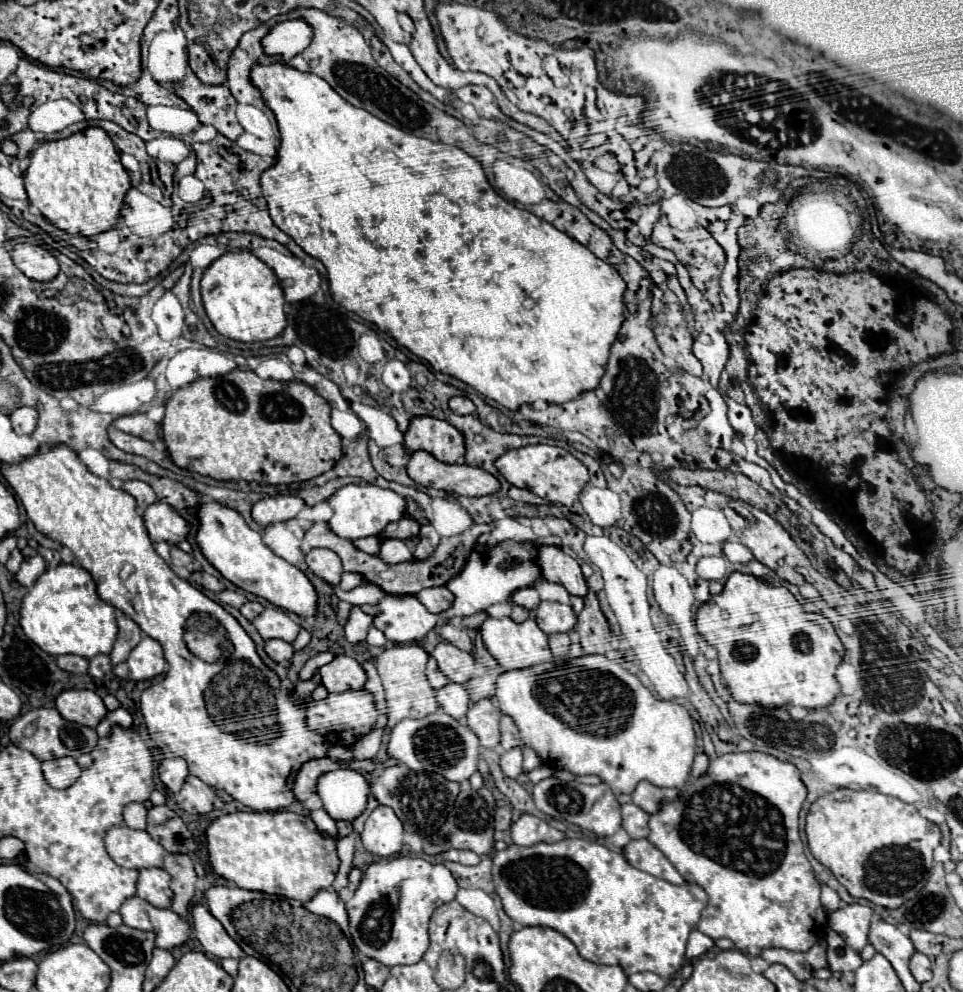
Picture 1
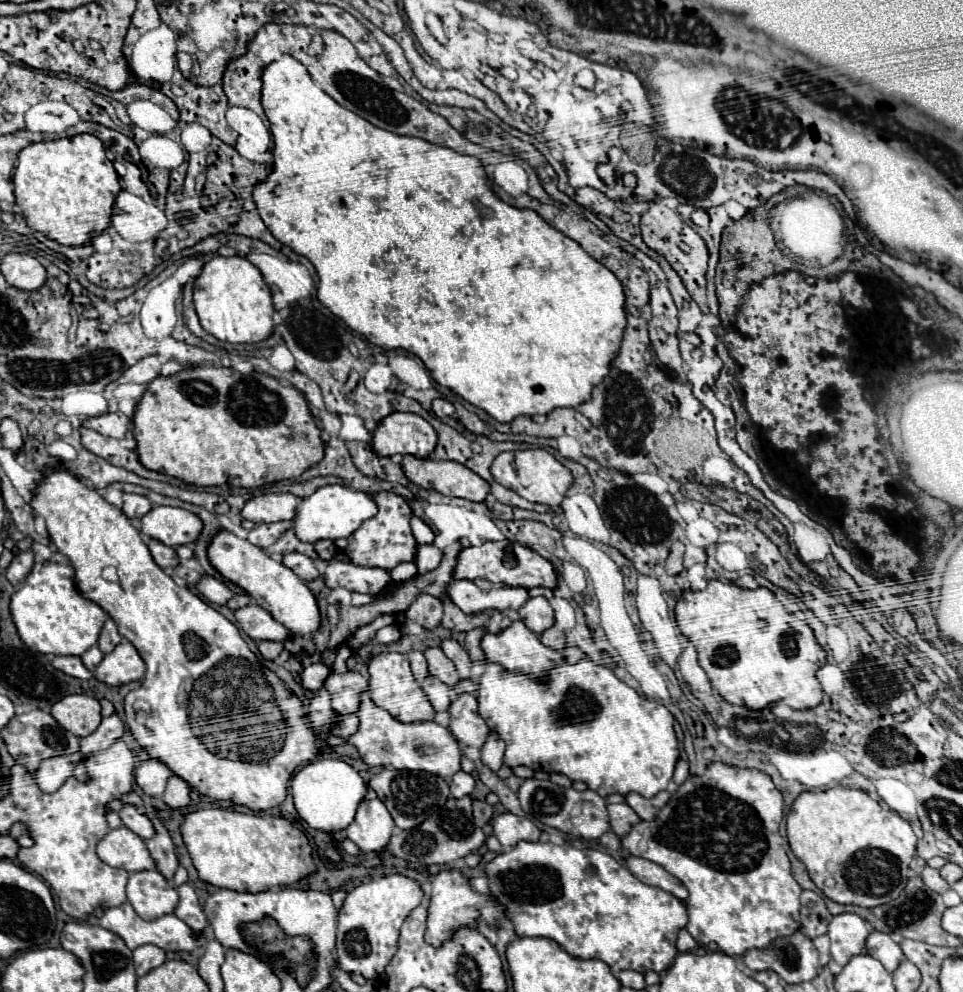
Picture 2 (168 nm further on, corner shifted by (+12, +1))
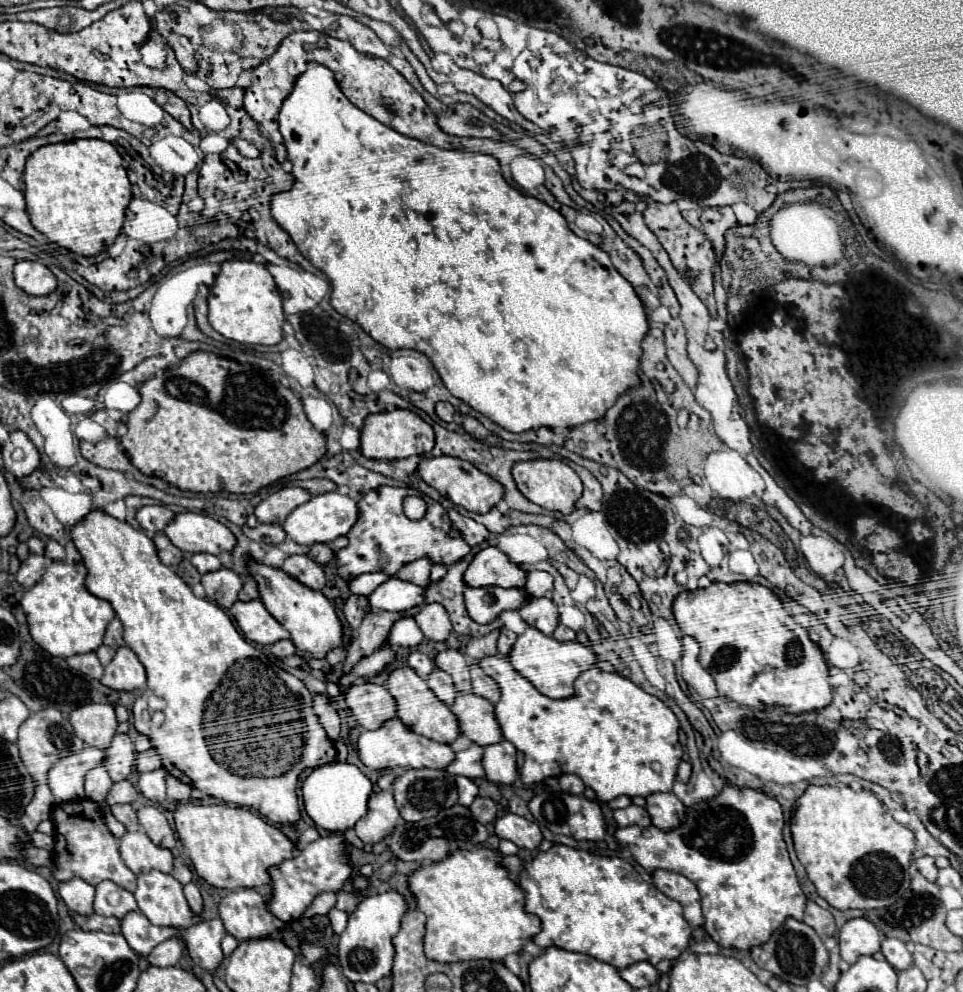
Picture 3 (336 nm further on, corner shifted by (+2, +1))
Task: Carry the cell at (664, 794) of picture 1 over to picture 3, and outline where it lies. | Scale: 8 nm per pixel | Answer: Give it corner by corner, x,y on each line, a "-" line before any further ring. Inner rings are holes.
660,793
646,797
646,811
652,823
664,831
676,827
684,819
684,803
674,793

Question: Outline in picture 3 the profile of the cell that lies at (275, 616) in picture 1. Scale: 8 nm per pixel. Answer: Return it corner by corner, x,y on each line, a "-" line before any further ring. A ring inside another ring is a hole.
252,599
248,603
236,601
230,607
230,613
234,615
236,623
244,631
246,639
250,639
254,643
272,645
280,639
290,639
290,633
266,611
266,607
260,599

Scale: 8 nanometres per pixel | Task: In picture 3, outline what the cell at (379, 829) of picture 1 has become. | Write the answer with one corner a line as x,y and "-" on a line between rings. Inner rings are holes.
380,791
370,797
368,815
356,823
354,831
364,843
374,845
392,835
398,819
400,813
396,809
392,791

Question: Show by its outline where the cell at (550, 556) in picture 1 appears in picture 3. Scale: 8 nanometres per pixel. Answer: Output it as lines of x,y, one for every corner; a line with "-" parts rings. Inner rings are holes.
492,545
478,551
464,573
468,587
498,585
520,589
526,585
526,577
528,573
520,565
510,561
510,557
504,551

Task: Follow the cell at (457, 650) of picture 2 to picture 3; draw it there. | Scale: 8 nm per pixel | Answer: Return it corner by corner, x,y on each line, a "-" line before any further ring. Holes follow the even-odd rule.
472,663
470,665
470,675
472,675
472,691
492,703
498,701
500,697
500,691
498,691
498,685
482,671
482,667
478,663

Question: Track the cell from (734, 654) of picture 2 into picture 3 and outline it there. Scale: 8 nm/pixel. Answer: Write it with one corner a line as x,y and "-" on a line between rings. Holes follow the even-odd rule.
714,583
708,589
686,591
676,597
674,617
684,635
692,635
700,643
700,665
714,677
718,693
738,705
790,707
792,713
818,711
832,701
828,685
828,663
820,647
808,637
808,631
798,625
782,607
782,601
762,585
754,583

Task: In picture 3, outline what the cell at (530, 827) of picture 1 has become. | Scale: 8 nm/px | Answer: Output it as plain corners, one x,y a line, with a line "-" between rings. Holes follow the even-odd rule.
506,813
502,819
498,819
494,823
494,831
500,839
508,839
514,845
522,847
522,849
538,849
538,845
542,843
542,831
536,823
514,815
514,813

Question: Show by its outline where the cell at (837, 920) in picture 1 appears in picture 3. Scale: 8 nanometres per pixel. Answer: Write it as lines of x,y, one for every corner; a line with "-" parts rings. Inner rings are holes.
858,917
844,923
838,933
838,945
840,957
852,965
858,957
874,955
876,951
880,951
880,933
874,923
864,917

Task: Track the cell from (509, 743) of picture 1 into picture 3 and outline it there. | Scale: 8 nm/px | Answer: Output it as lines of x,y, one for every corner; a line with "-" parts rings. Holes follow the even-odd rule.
500,741
484,749
482,765
486,777
494,783
512,785
516,781
516,747
510,741

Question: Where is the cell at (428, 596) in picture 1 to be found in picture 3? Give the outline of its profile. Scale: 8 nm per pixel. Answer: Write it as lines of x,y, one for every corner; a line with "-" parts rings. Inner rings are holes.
440,603
424,605
422,611
414,619
416,619
418,627
422,629
422,633
430,641
444,641
450,635
450,631
452,631
450,617
448,617
446,609

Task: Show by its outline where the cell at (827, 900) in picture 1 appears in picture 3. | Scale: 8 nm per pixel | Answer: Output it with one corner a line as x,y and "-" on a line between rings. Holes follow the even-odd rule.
808,901
808,905
806,905
804,923
808,923
820,935
820,939
826,939
836,933
836,923
834,923
832,913
828,909
822,909
814,901

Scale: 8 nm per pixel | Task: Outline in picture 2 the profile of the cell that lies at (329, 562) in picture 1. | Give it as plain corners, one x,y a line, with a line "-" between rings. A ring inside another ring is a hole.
286,553
282,559
282,565
292,569
302,581
314,581
320,577
318,569
314,567
314,561
302,553

